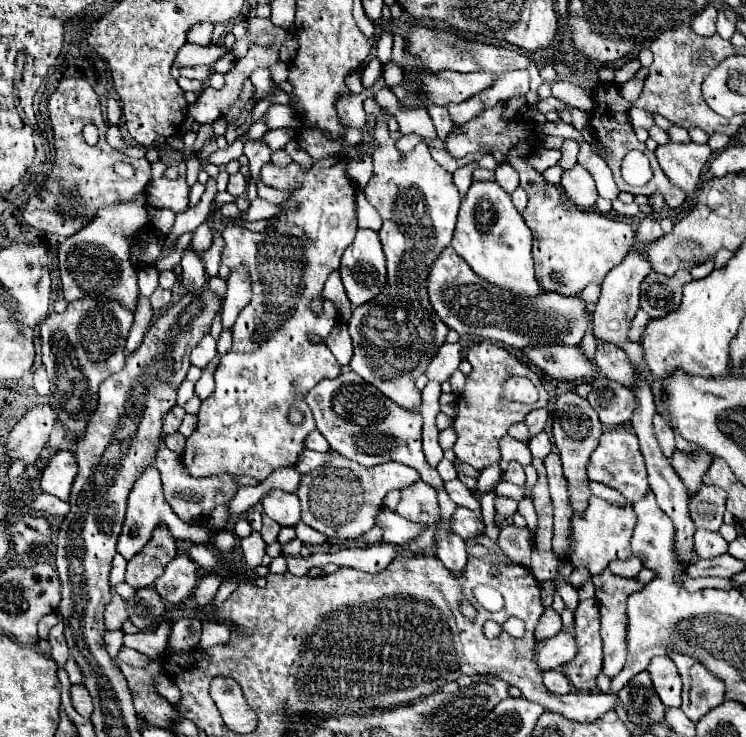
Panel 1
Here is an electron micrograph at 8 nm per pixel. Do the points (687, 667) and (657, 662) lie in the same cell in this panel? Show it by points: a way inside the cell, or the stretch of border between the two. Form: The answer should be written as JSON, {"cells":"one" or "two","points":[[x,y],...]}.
{"cells":"two","points":[[667,656],[667,658],[670,658],[672,661],[674,661],[683,683],[680,708]]}

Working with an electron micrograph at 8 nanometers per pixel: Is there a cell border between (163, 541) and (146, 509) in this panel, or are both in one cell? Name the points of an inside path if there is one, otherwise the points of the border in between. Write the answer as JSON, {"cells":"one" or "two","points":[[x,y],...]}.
{"cells":"two","points":[[127,560],[132,559],[134,555],[142,551],[146,543],[152,538],[152,533],[159,524],[169,526],[171,534],[176,539]]}

